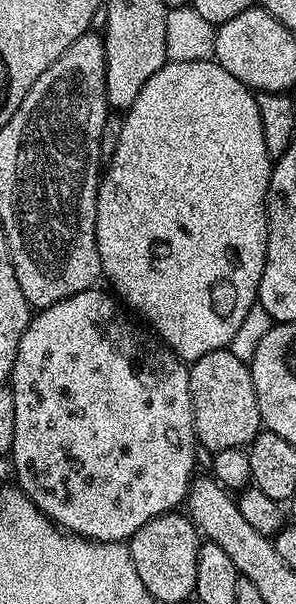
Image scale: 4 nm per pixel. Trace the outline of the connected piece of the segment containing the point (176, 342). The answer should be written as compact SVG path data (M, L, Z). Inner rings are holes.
M213 59L196 62L167 60L160 67L160 71L156 71L156 75L152 75L152 79L144 83L140 95L136 95L136 103L132 103L132 107L125 110L120 127L120 143L116 143L116 151L108 158L108 164L98 182L96 247L100 251L105 280L110 280L109 288L119 298L126 297L125 304L130 304L139 313L137 316L157 334L162 344L168 346L184 362L193 363L208 355L208 351L227 348L236 331L240 331L244 315L248 315L248 311L258 300L268 243L266 192L271 168L272 159L264 147L264 127L260 127L260 111L255 90L240 83L236 75L224 71L224 67L220 67Z

